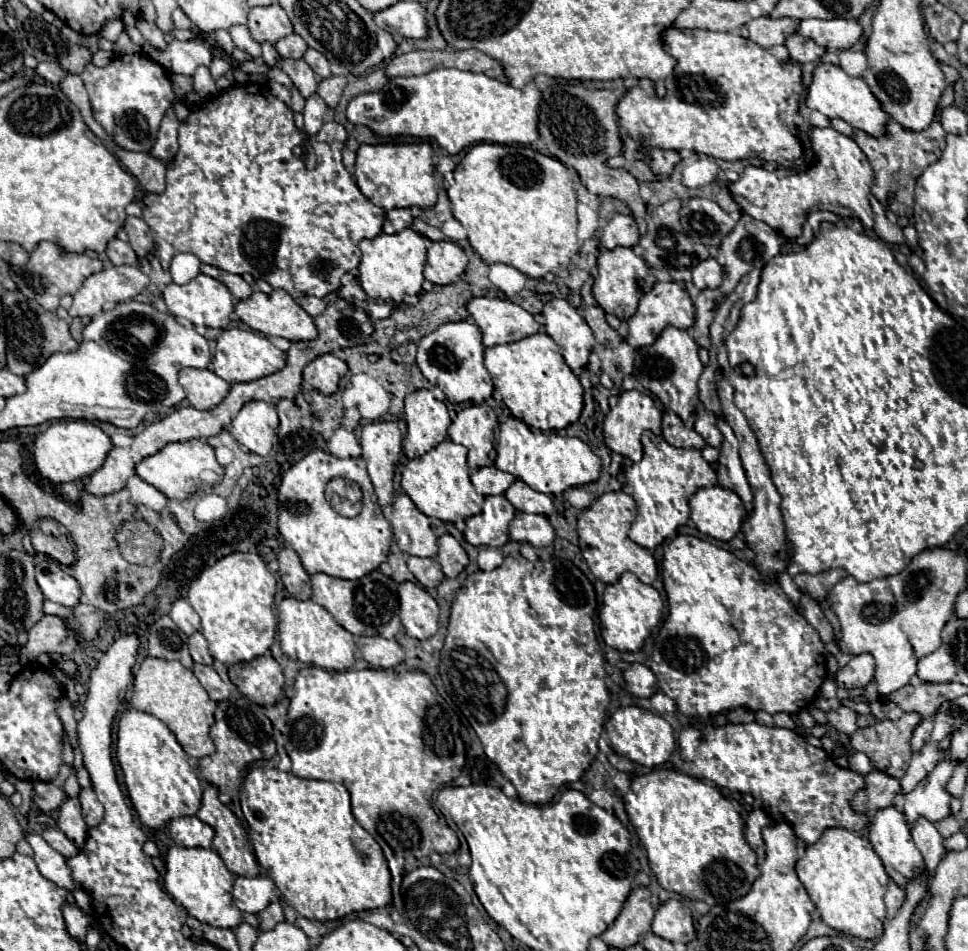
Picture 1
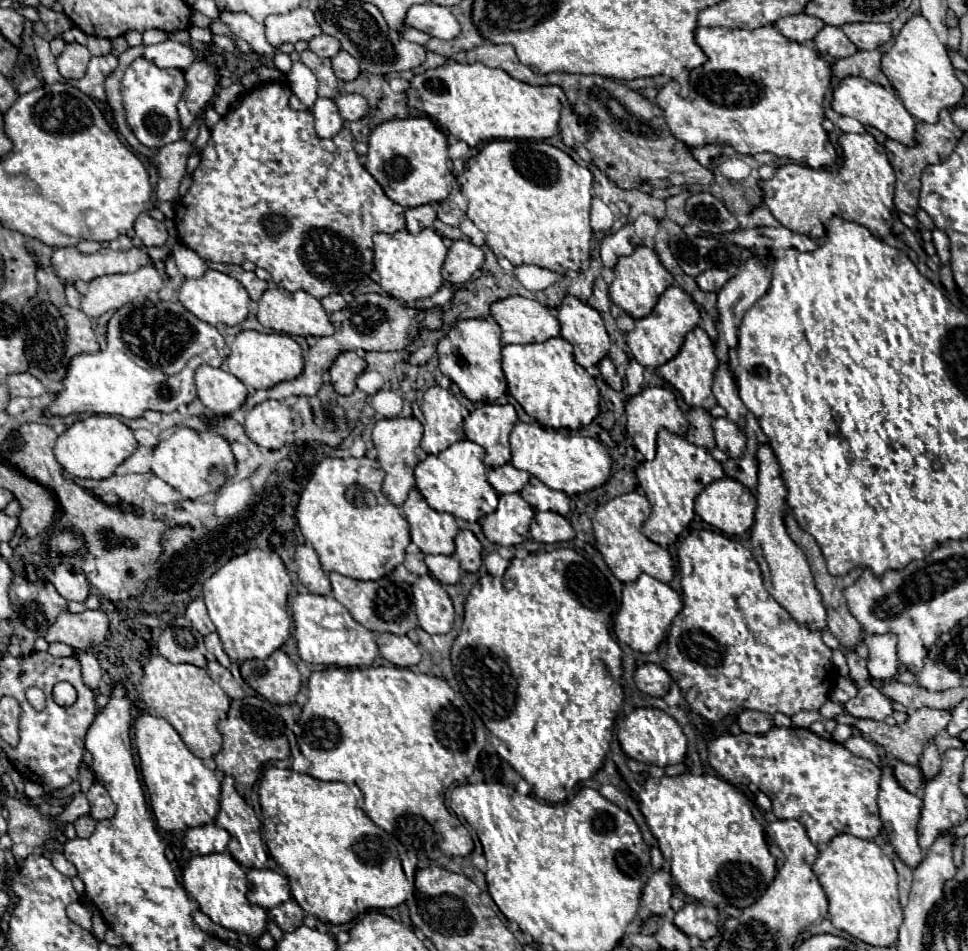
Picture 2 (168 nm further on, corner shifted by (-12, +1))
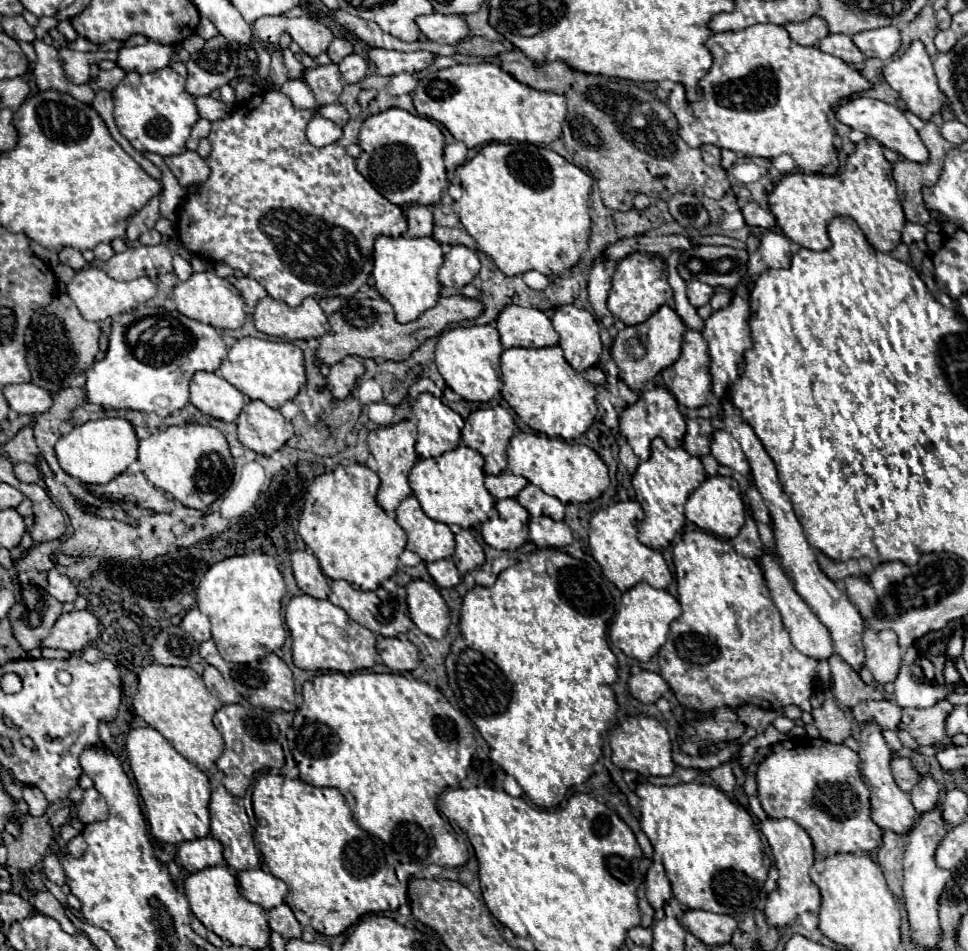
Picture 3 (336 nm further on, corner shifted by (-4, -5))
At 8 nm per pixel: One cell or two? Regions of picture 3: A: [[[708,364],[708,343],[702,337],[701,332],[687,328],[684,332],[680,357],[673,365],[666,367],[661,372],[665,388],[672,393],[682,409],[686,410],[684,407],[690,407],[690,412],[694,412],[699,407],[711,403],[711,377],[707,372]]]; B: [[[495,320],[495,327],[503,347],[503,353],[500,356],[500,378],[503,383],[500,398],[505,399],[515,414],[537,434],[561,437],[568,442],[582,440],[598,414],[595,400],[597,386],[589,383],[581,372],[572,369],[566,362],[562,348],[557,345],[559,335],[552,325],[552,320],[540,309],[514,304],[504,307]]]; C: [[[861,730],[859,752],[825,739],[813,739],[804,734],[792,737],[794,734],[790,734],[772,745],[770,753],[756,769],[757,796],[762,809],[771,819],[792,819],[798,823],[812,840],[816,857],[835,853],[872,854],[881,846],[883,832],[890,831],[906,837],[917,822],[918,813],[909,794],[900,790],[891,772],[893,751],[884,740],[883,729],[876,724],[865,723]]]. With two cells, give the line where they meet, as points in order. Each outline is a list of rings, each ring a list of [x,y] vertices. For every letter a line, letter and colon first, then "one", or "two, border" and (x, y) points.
A: one
B: two, border (556, 344), (541, 347), (510, 346), (503, 349)
C: two, border (858, 752), (859, 777), (868, 789), (870, 817), (883, 831)

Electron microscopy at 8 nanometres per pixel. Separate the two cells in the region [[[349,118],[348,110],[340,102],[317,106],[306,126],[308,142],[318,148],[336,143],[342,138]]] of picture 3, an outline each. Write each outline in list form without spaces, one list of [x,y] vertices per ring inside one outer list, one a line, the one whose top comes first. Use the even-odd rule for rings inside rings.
[[[340,102],[324,105],[323,107],[317,106],[317,111],[322,117],[330,119],[340,127],[345,127],[350,118],[348,110]]]
[[[317,110],[306,126],[306,138],[314,147],[325,147],[334,144],[342,138],[343,127],[336,125],[330,119],[322,117]]]

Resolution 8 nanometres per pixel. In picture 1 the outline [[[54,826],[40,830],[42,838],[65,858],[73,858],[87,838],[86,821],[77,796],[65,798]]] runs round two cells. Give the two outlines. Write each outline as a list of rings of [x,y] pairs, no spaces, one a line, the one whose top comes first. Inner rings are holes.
[[[78,795],[65,798],[58,812],[55,826],[64,832],[76,848],[83,848],[87,838],[87,826]]]
[[[57,826],[44,827],[40,830],[42,838],[52,846],[54,850],[60,852],[65,858],[73,858],[78,854],[79,849],[61,832]]]

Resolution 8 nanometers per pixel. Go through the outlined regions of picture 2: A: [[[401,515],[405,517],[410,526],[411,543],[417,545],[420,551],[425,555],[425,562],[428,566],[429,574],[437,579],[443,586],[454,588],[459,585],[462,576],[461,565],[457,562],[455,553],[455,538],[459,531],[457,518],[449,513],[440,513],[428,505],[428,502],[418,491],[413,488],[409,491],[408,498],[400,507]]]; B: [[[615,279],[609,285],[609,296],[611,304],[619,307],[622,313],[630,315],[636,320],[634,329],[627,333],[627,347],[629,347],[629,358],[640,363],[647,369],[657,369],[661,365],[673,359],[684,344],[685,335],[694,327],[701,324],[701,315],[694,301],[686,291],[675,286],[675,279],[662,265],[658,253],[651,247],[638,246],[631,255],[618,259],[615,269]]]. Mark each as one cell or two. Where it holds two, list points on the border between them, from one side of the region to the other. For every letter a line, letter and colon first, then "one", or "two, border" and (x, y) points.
A: two, border (452, 555), (429, 553), (425, 556)
B: two, border (674, 286), (671, 285), (657, 299), (648, 314), (636, 320)

